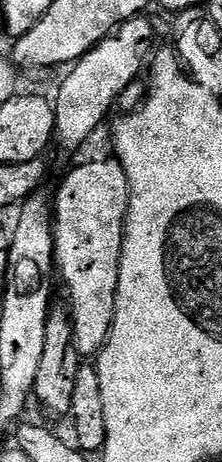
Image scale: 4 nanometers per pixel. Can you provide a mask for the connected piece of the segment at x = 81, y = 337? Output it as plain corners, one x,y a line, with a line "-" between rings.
109,158
75,167
62,180
57,198
55,194
55,270
69,293
67,306
73,315
77,353
82,356
101,353
115,316
121,241
125,239
125,217
129,211
129,181
121,163

